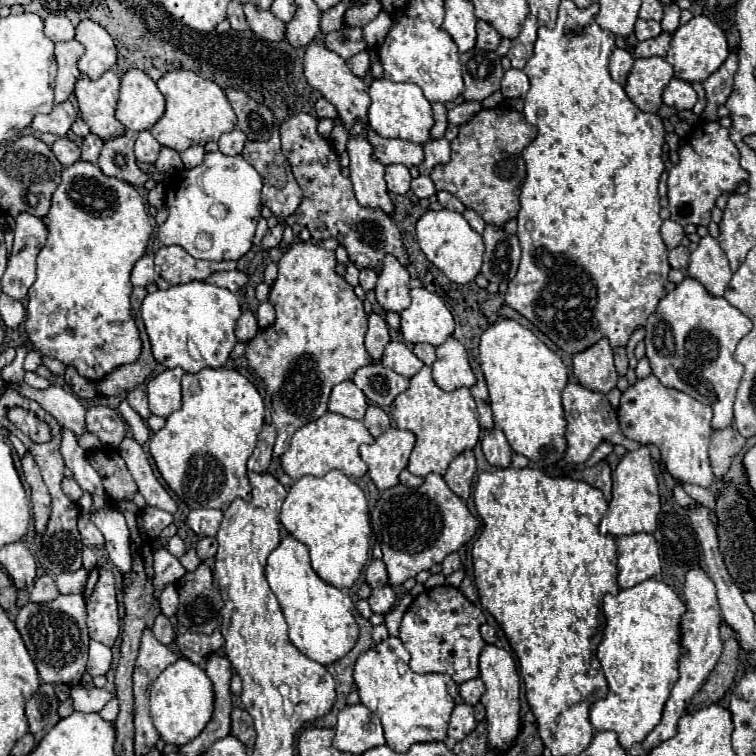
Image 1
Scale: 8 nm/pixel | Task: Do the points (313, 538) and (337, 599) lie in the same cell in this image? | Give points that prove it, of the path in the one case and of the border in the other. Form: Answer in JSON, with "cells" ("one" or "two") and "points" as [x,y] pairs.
{"cells":"two","points":[[289,535],[294,536],[296,540],[303,542],[309,548],[312,568],[324,582],[348,591]]}

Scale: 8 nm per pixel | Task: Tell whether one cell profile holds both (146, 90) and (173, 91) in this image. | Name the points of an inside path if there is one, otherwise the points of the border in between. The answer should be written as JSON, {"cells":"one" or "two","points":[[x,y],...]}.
{"cells":"two","points":[[150,131],[152,126],[162,118],[165,112],[165,98],[162,92],[160,92],[157,82]]}

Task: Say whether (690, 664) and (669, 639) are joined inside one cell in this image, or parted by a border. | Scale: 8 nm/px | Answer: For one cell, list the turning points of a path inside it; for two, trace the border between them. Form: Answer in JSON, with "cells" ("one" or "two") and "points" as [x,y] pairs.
{"cells":"two","points":[[669,698],[672,688],[679,678],[680,658],[686,655],[686,649],[682,646],[681,633],[681,619],[686,613],[685,603]]}

